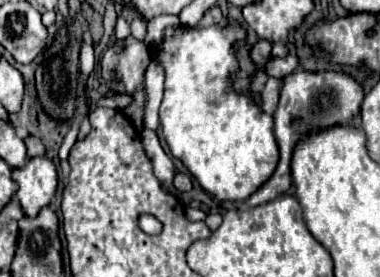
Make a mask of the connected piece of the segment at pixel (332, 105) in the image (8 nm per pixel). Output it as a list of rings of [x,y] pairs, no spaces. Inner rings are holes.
[[[296,72],[288,74],[284,78],[284,88],[282,88],[282,102],[278,104],[278,110],[274,112],[274,134],[276,142],[280,148],[280,160],[274,170],[274,174],[246,200],[246,206],[258,206],[274,200],[276,196],[288,192],[292,186],[292,176],[290,176],[290,158],[296,142],[304,132],[310,132],[314,128],[322,126],[332,126],[338,122],[352,122],[352,118],[360,112],[360,104],[364,100],[362,86],[352,78],[342,72]]]

